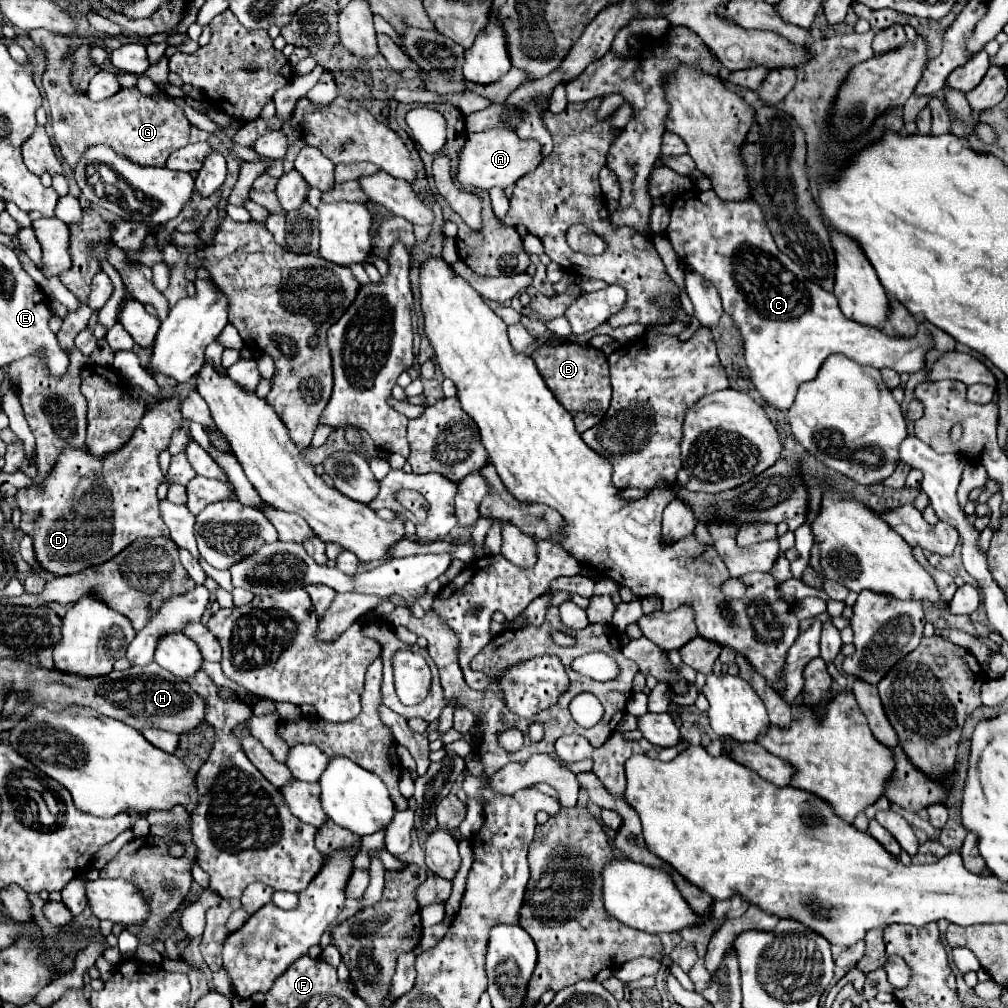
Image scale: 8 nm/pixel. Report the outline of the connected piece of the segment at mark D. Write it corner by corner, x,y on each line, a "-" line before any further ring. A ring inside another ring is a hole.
162,399
148,411
134,439
110,459
94,459
88,451
64,451
46,483
32,483
16,493
22,509
20,529
34,539
40,565
54,575
68,575
106,563
138,537
168,535
158,513
156,489
164,483
158,453
168,447
172,431
182,427
180,401

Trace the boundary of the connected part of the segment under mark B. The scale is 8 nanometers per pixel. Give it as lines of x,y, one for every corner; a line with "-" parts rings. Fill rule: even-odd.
566,341
556,347
540,347
536,353
532,353
532,359
536,361
538,371
544,377
548,389
574,417
574,425
578,433
584,433
586,429
594,427
606,415
612,387
608,375
608,359
600,349
596,351
590,345
578,345

